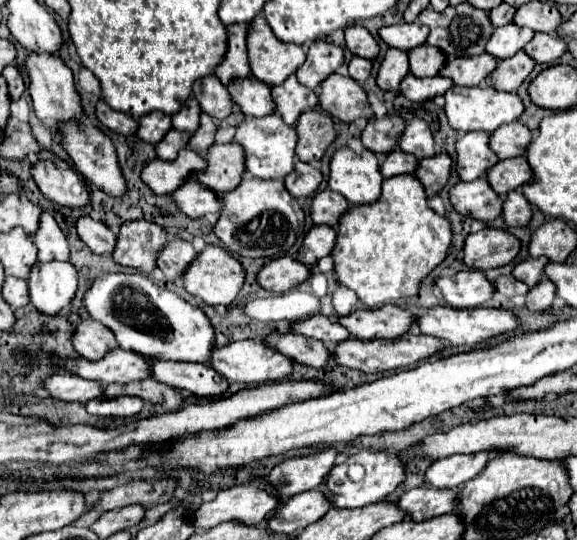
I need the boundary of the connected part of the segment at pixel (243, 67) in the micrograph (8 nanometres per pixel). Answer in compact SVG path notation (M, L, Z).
M236 23L236 25L226 27L228 49L226 49L226 55L222 57L220 65L214 71L214 75L224 85L228 85L236 77L250 75L248 55L246 55L246 33L248 33L248 23Z

